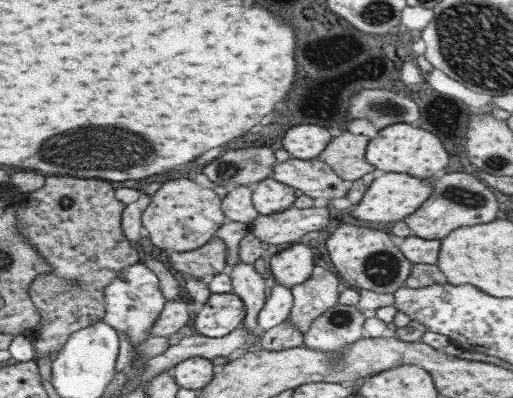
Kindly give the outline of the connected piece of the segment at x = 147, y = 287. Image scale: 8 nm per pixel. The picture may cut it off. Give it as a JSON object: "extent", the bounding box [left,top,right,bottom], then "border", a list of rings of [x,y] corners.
{"extent":[101,260,166,381],"border":[[[141,260],[121,269],[113,280],[105,286],[103,290],[103,303],[105,303],[105,314],[101,318],[101,322],[107,326],[113,327],[115,332],[123,331],[131,345],[133,345],[133,356],[127,369],[123,370],[125,381],[133,379],[143,367],[145,367],[146,357],[139,356],[136,352],[138,344],[145,340],[149,334],[147,329],[153,325],[153,321],[159,316],[159,312],[163,309],[166,300],[163,298],[159,287],[158,280],[155,274],[147,269]]]}

